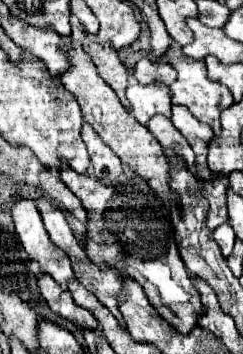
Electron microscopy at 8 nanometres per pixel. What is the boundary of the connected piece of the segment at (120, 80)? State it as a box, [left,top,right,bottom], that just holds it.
[70,16,130,106]

